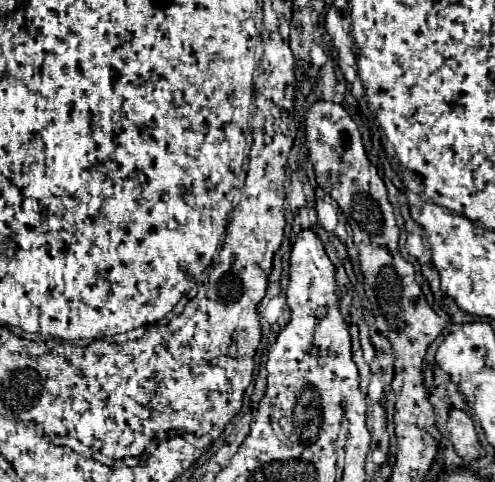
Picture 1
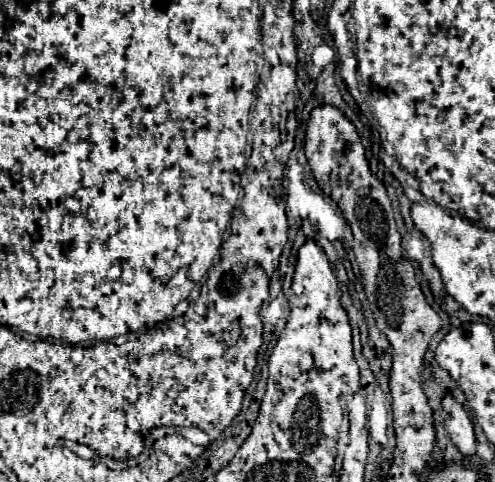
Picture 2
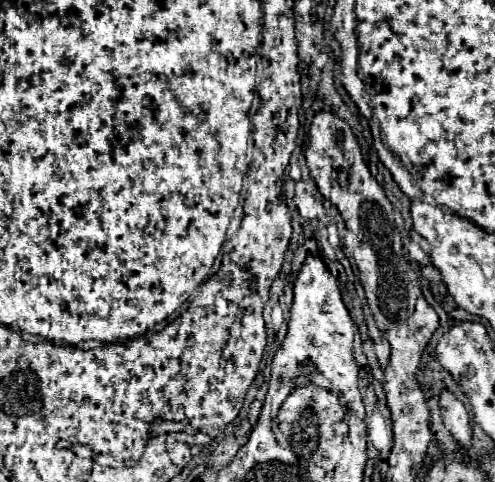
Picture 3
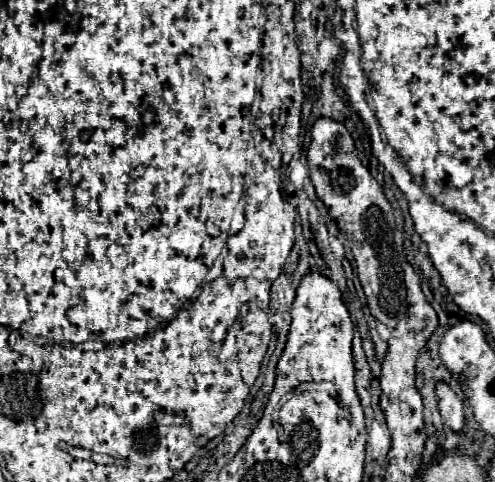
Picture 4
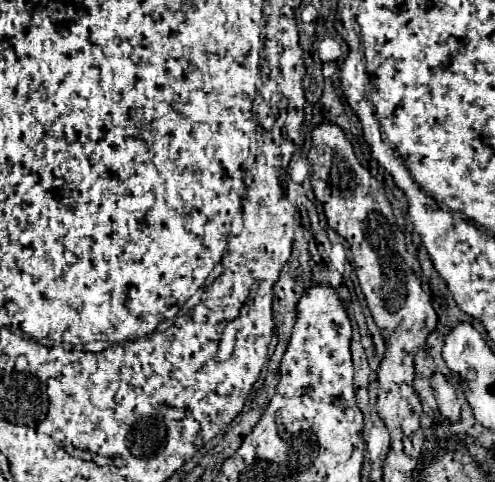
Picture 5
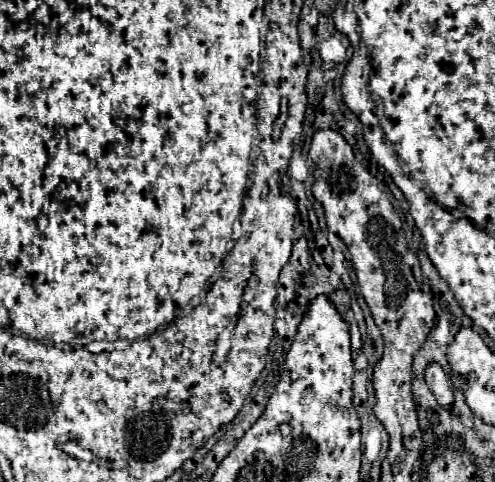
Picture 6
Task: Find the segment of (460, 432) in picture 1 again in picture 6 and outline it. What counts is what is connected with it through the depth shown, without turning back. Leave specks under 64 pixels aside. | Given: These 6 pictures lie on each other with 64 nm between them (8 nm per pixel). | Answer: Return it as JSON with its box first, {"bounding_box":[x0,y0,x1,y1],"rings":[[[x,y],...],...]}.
{"bounding_box":[424,362,454,408],"rings":[[[432,362],[432,364],[428,364],[424,374],[426,374],[426,384],[430,386],[438,404],[444,408],[452,408],[454,396],[452,396],[452,384],[450,384],[448,372],[438,362]]]}

